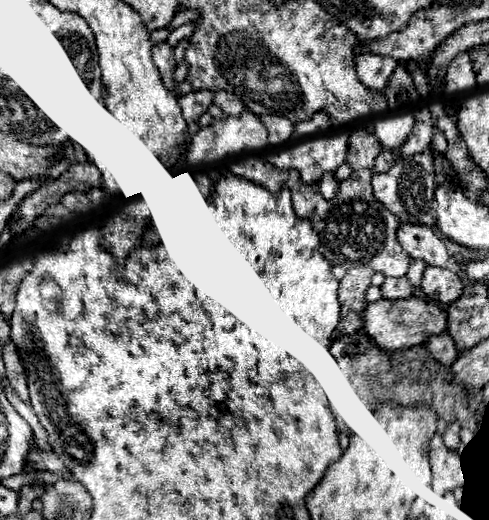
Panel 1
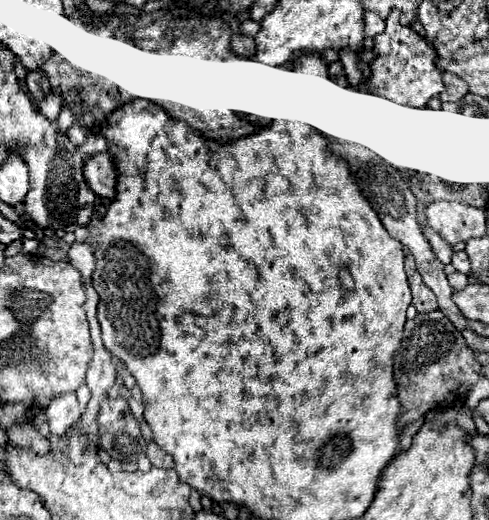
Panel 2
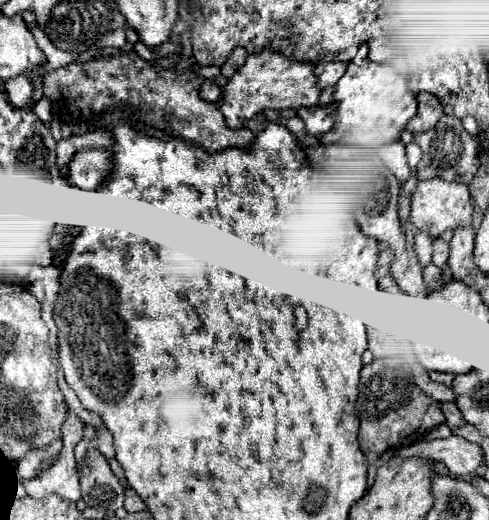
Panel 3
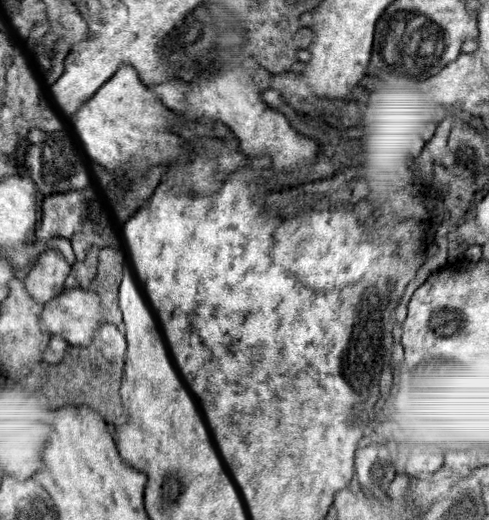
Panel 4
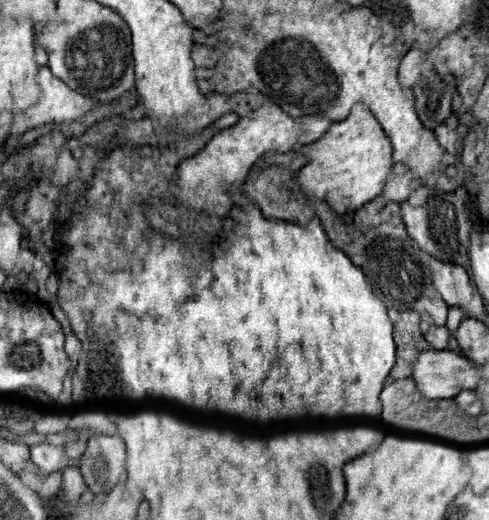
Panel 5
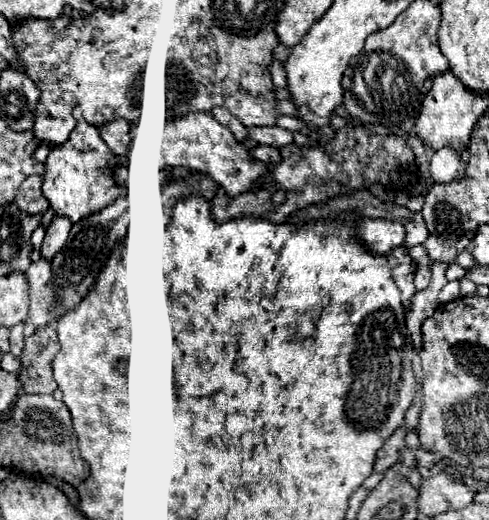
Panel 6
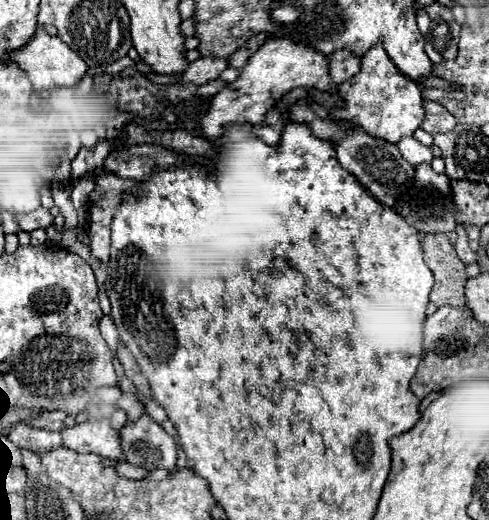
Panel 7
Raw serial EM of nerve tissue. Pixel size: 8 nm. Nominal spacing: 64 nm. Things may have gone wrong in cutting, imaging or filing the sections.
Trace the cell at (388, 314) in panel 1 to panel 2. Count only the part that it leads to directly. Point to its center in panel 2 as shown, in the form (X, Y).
(480, 302)

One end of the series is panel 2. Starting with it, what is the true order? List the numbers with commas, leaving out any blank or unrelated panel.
2, 3, 6, 7, 4, 5, 1

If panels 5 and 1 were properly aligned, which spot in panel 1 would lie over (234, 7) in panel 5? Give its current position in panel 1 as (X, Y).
(187, 2)

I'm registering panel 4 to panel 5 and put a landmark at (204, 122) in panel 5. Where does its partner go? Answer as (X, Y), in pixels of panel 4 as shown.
(293, 102)

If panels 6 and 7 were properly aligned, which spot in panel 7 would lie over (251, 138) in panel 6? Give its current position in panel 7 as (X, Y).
(225, 68)

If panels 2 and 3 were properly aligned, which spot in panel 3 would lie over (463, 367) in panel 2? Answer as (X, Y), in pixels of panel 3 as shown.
(419, 414)

